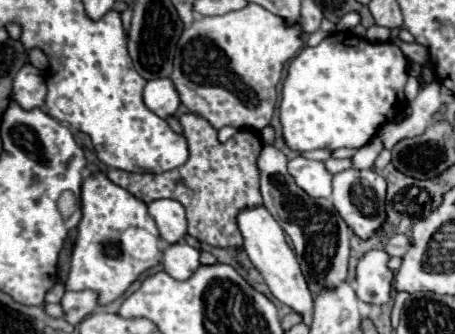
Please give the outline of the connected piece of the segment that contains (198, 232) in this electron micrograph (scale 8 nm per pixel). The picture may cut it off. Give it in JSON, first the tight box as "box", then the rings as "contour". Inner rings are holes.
{"box":[108,114,262,250],"contour":[[[182,114],[180,124],[188,142],[188,162],[164,172],[164,174],[132,174],[124,170],[110,170],[108,178],[128,190],[132,196],[150,204],[158,198],[178,200],[186,208],[188,234],[216,248],[242,250],[240,228],[236,226],[236,214],[244,206],[260,206],[260,170],[256,170],[256,158],[260,156],[262,142],[252,130],[238,130],[226,144],[220,144],[216,130],[196,114]]]}

